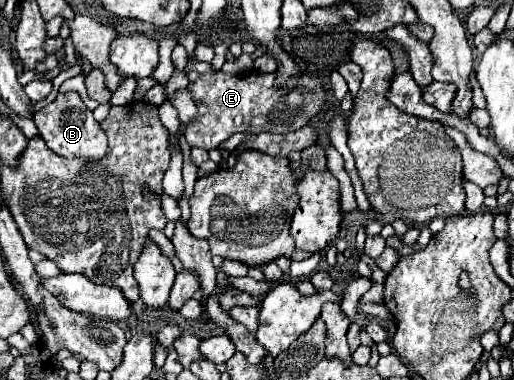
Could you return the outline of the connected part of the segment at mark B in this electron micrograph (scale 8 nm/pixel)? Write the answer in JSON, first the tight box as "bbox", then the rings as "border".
{"bbox":[33,92,107,158],"border":[[[77,92],[57,94],[57,98],[51,104],[47,104],[39,112],[35,112],[33,120],[39,128],[39,136],[47,142],[47,146],[51,150],[55,150],[61,156],[67,156],[67,158],[75,158],[75,156],[101,158],[107,152],[107,136]]]}

